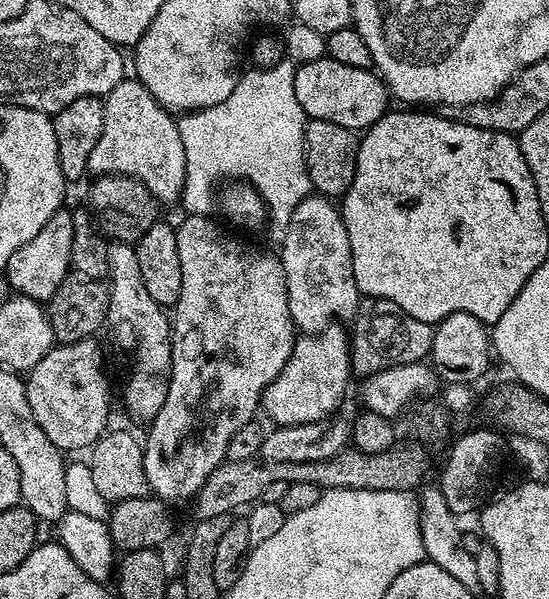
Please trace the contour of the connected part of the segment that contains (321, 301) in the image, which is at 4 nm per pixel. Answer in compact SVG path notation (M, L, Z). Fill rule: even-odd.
M309 195L298 203L298 207L294 207L294 215L290 215L290 223L282 231L284 242L278 248L278 256L286 275L286 295L292 324L301 334L320 333L328 325L351 322L362 300L358 283L354 283L350 235L346 235L344 215L337 206L335 209L332 205L335 204L325 196Z

